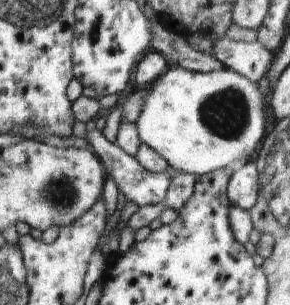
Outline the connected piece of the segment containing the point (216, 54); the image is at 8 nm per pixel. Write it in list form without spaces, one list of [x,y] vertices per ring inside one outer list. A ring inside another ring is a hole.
[[[224,37],[221,41],[214,41],[213,57],[219,60],[226,69],[237,71],[245,75],[250,82],[258,83],[266,78],[266,72],[272,64],[273,52],[268,52],[255,42],[236,41]]]

